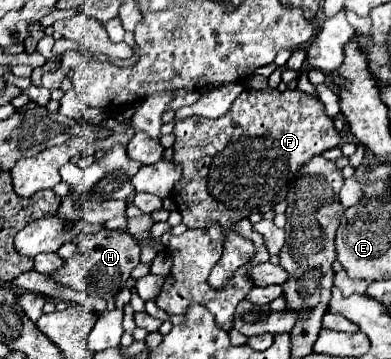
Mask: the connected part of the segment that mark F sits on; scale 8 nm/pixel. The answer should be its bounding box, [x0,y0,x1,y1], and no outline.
[173,90,341,290]

